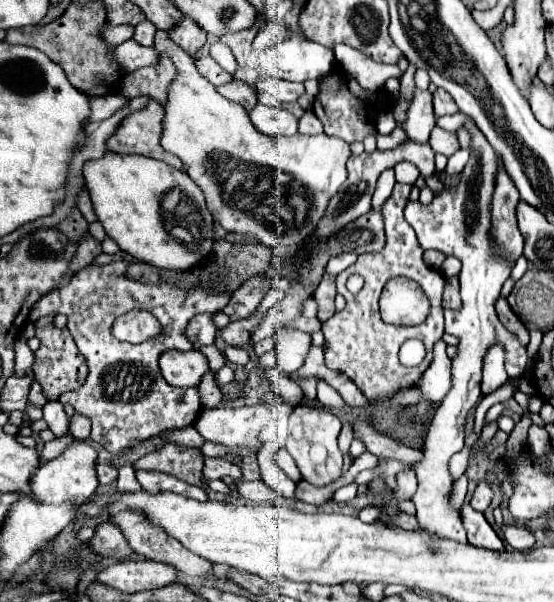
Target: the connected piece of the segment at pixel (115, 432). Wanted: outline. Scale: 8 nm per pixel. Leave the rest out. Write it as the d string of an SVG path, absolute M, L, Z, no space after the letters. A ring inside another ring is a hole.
M126 261L86 265L64 287L44 295L30 311L30 319L58 313L68 317L70 335L82 351L90 373L80 389L62 393L58 401L62 405L72 405L76 413L88 417L92 421L92 439L110 453L130 449L134 439L150 439L166 429L188 427L198 419L202 409L198 387L170 387L166 379L162 379L158 357L170 347L182 351L192 349L192 343L186 339L188 321L198 313L222 309L226 301L230 301L230 293L216 291L208 285L196 285L186 293L186 289L178 283L162 281L158 285L150 285L130 279L126 275L128 265L130 263ZM128 309L150 311L158 319L162 331L156 339L138 345L114 339L112 323Z

